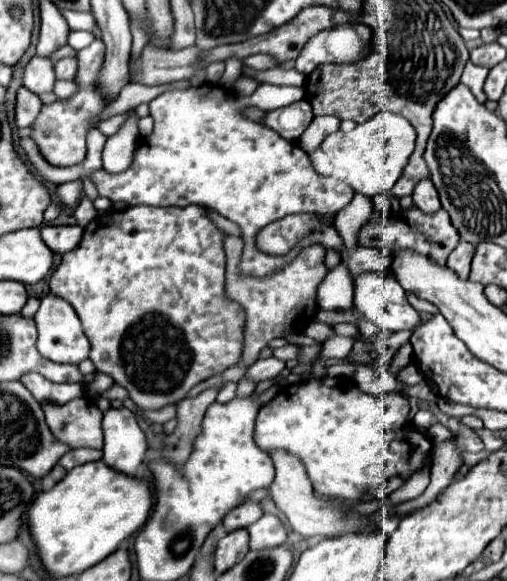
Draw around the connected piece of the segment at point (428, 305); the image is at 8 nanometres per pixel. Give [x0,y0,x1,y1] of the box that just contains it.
[407,291,439,315]

